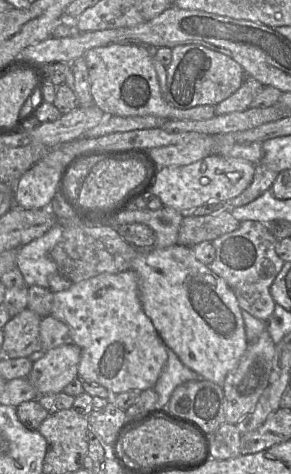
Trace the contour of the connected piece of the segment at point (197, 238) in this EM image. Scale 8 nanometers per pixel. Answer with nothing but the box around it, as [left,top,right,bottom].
[177,209,240,247]

